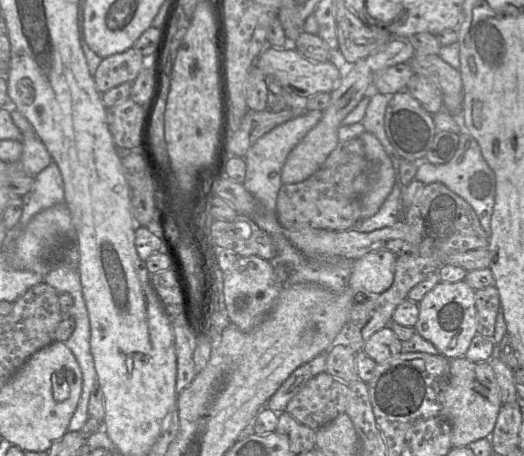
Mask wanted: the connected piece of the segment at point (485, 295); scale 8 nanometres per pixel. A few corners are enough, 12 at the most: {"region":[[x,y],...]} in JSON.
{"region":[[495,285],[475,290],[477,334],[493,339],[500,311]]}

